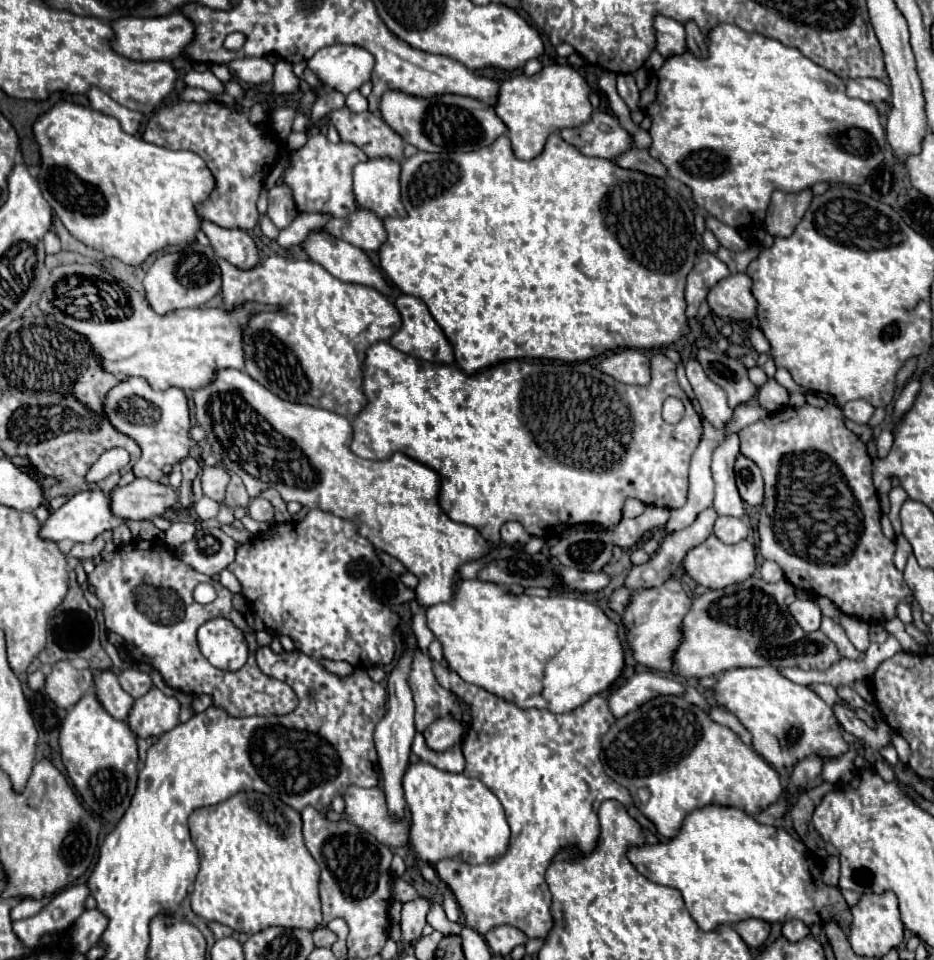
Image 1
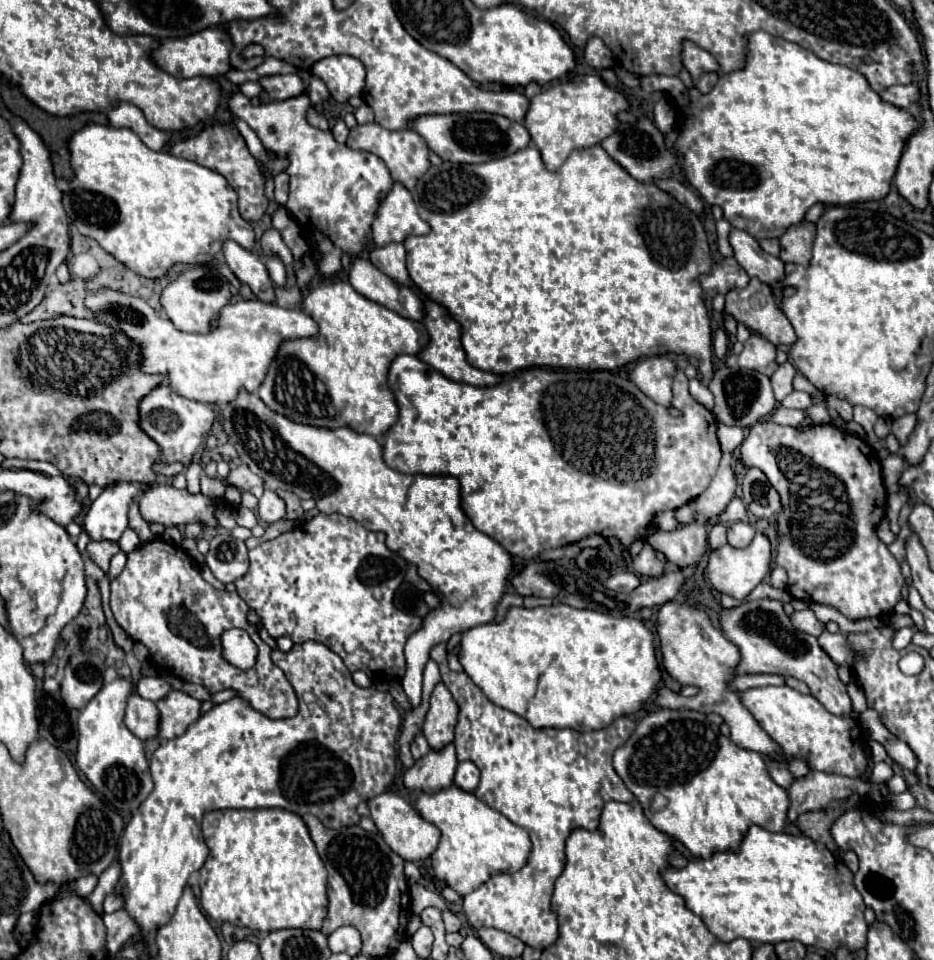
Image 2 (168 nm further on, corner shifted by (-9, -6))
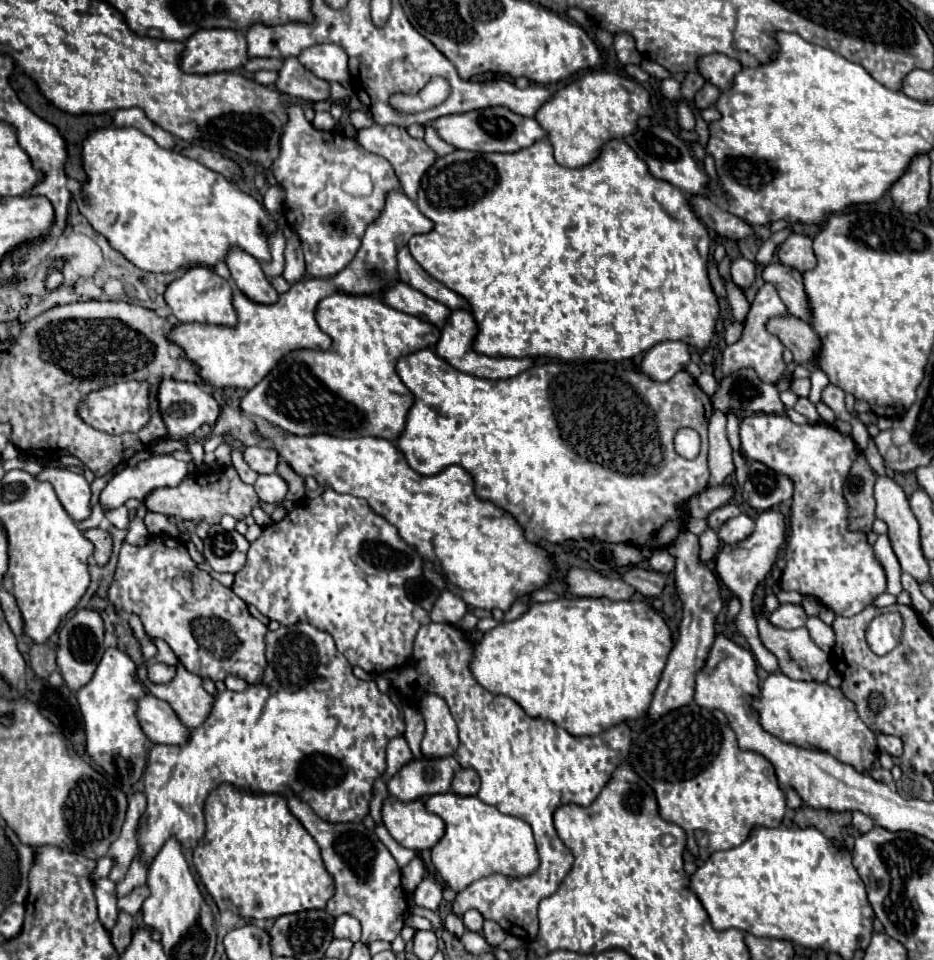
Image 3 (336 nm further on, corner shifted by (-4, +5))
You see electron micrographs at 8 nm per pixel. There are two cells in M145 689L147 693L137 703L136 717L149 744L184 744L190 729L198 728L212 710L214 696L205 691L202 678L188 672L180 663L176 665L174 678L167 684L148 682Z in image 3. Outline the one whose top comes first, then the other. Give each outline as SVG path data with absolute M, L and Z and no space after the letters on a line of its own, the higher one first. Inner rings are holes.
M180 663L176 665L176 674L174 678L167 682L167 684L157 685L148 682L145 684L145 689L148 693L153 694L155 698L168 702L173 712L179 717L181 724L189 729L198 728L212 710L214 696L205 691L202 678L188 672L185 666Z
M148 692L137 703L136 717L149 744L184 744L189 737L190 729L181 724L171 705Z

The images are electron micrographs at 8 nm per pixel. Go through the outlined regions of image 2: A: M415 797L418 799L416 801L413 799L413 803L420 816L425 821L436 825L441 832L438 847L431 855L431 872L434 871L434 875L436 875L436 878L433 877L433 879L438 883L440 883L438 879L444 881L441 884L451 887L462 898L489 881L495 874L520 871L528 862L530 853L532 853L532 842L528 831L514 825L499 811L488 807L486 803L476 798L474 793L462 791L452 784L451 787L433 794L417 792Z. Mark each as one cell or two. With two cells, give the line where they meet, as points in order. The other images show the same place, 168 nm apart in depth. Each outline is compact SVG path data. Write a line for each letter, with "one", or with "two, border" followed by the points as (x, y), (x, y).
A: one

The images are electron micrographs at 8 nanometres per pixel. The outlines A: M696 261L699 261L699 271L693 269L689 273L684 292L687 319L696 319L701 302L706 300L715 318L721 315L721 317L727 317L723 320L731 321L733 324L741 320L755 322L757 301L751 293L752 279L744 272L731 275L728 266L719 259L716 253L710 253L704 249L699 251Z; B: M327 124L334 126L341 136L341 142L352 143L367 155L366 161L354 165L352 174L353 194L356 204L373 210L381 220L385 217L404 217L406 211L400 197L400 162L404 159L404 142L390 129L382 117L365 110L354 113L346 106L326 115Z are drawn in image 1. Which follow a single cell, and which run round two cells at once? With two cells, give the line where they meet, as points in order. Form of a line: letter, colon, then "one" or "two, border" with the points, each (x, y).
A: two, border (729, 275), (721, 278), (706, 293), (706, 299)
B: two, border (367, 158), (390, 154), (400, 161)

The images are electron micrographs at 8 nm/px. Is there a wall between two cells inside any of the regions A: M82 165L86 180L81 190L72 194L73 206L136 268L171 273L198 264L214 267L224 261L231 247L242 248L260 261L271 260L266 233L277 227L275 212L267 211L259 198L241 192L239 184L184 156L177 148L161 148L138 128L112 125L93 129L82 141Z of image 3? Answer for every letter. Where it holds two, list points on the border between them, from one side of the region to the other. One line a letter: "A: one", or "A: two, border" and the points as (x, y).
A: one

